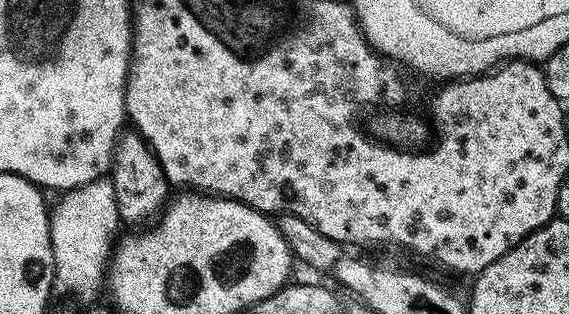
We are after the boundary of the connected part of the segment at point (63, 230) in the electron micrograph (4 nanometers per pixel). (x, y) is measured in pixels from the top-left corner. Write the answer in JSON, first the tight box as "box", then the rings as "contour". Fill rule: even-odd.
{"box":[49,177,122,291],"contour":[[[101,177],[90,181],[81,187],[63,192],[60,200],[50,211],[49,233],[53,245],[53,269],[55,271],[55,286],[64,291],[96,291],[105,286],[106,272],[112,258],[114,244],[117,242],[116,230],[122,227],[118,213],[118,201],[114,197],[116,186],[111,178]]]}

